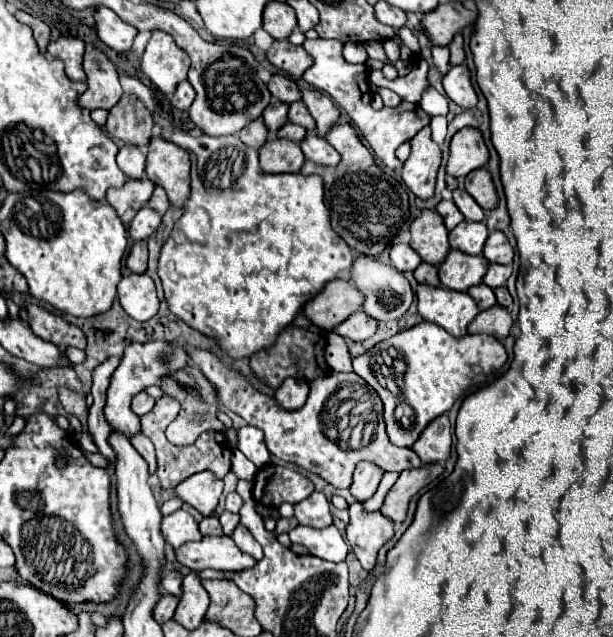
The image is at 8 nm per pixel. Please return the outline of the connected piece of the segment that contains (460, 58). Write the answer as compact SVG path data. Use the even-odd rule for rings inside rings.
M456 34L450 42L450 66L458 66L464 62L464 50L462 50L462 36Z

